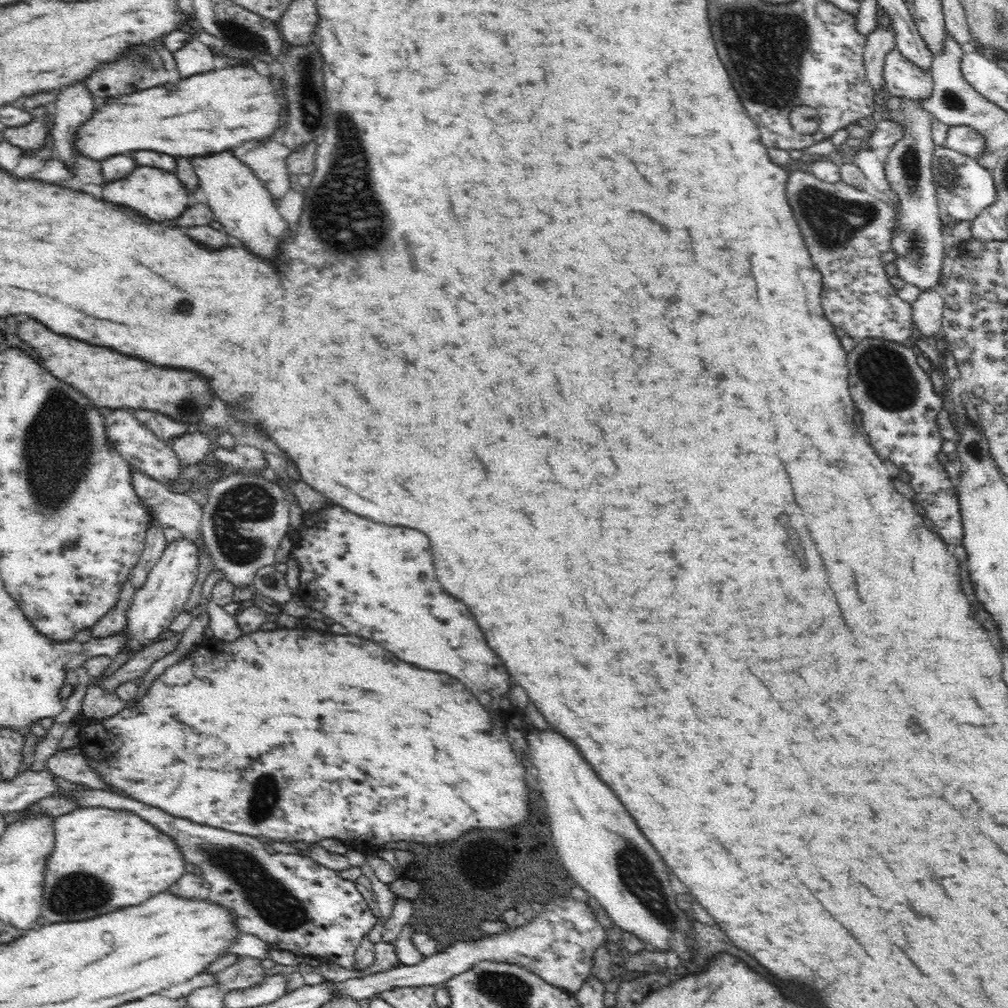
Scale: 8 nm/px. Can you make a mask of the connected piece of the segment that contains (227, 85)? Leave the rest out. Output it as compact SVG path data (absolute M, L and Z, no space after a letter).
M242 65L229 66L216 72L202 72L192 77L182 78L176 83L153 87L132 95L110 98L108 104L98 108L100 112L90 116L74 132L74 148L78 156L90 156L95 161L114 155L131 154L133 151L146 150L165 153L170 156L206 156L220 150L230 150L247 142L264 142L279 139L276 130L280 128L280 118L287 108L278 102L272 80L266 71L256 71L254 67Z

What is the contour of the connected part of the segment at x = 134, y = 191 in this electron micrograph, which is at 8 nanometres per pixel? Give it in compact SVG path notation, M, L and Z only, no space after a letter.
M137 166L122 180L106 181L102 185L103 196L114 204L125 205L146 216L150 221L165 223L179 218L192 204L192 196L188 195L182 181L174 175L159 168Z

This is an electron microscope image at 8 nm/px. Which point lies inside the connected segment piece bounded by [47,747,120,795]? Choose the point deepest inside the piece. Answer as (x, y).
(70, 764)

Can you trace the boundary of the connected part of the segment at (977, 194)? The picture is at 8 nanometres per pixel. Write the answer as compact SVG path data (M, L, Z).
M936 147L932 154L936 198L942 200L946 212L959 221L972 220L978 217L997 196L996 183L991 171L982 167L976 158L968 157L948 150L948 147Z

